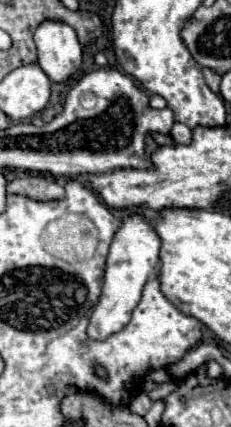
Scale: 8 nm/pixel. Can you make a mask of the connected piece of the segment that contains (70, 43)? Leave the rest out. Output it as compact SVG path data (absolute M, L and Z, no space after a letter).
M44 21L34 31L40 67L52 81L66 81L80 69L82 47L76 31L62 21Z

